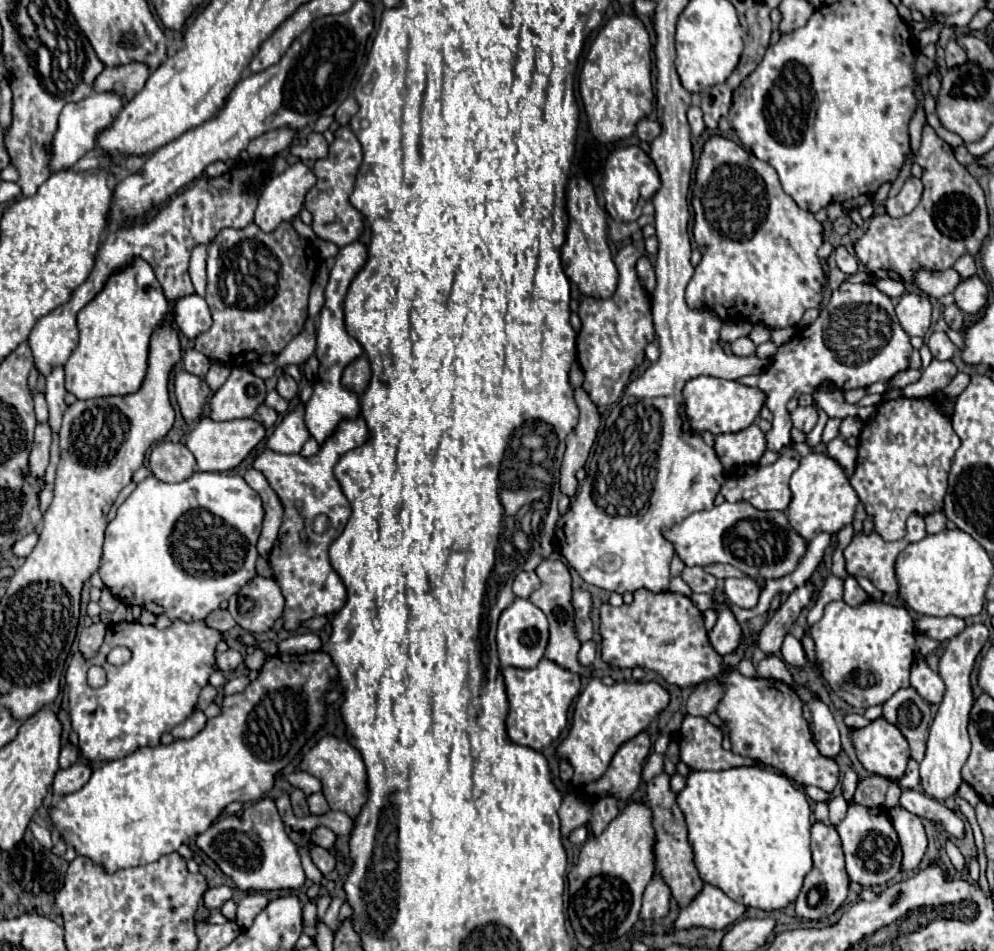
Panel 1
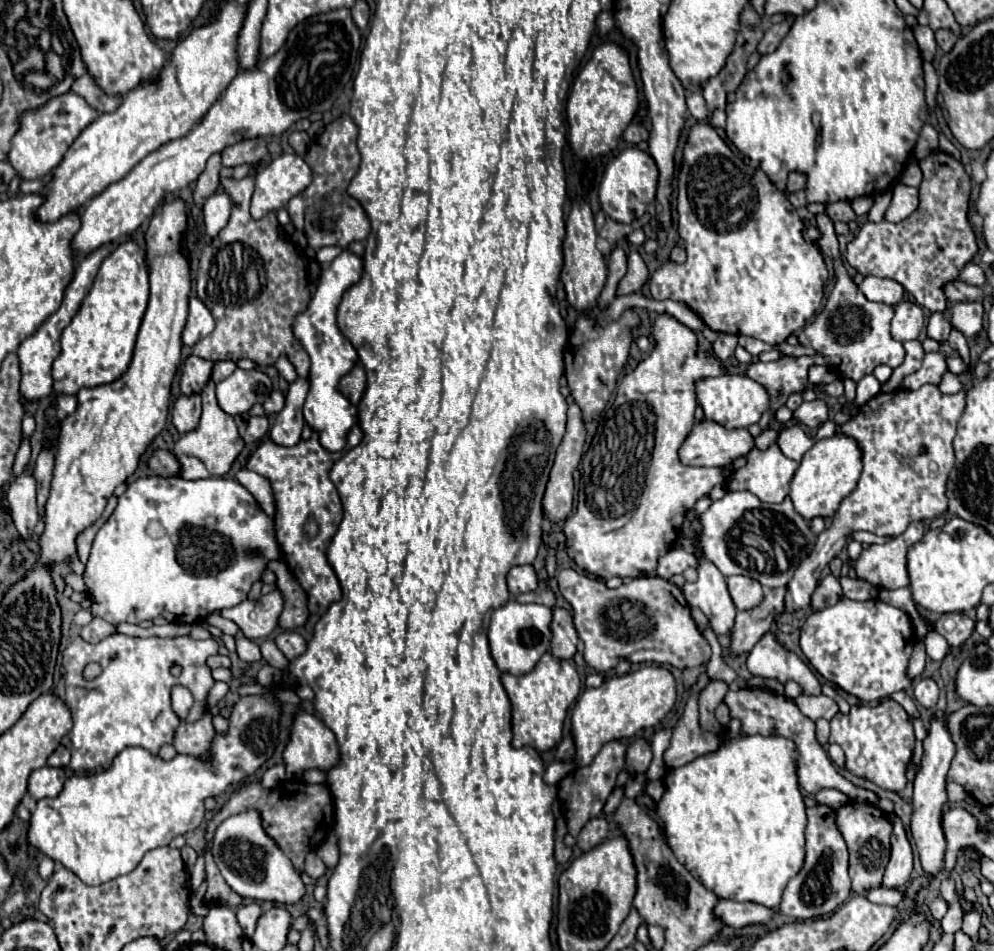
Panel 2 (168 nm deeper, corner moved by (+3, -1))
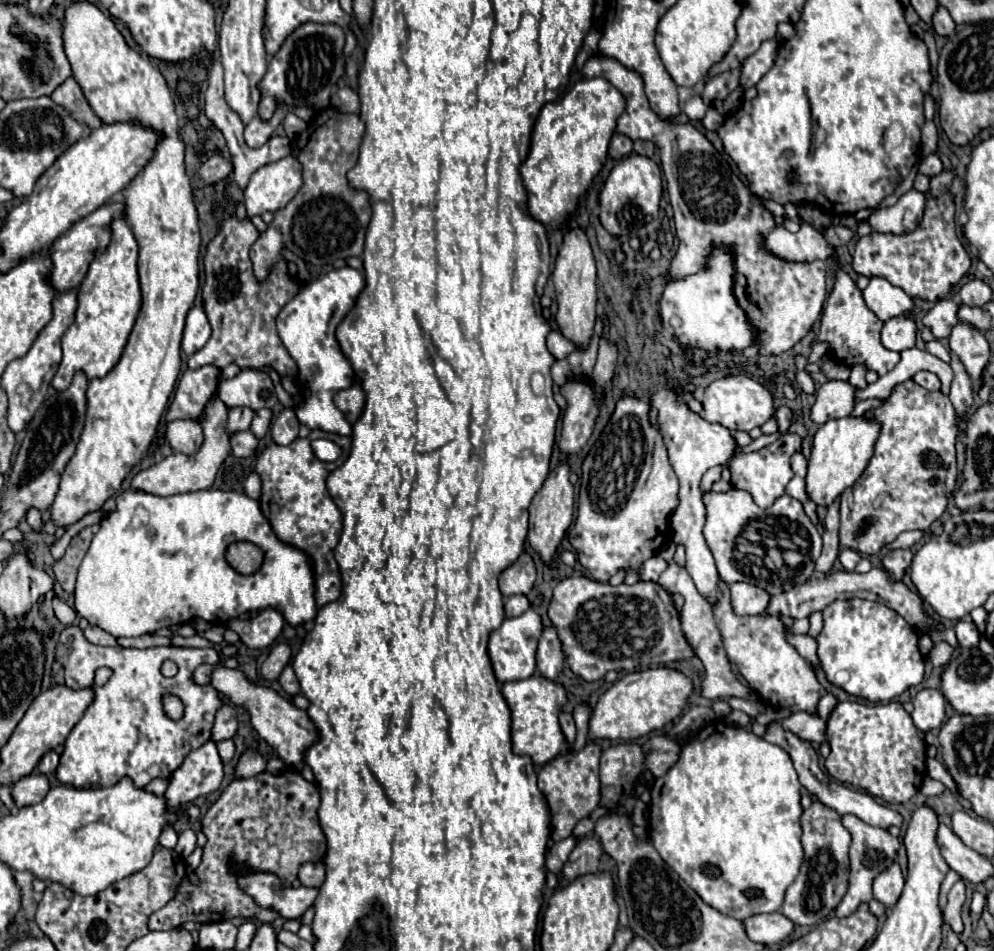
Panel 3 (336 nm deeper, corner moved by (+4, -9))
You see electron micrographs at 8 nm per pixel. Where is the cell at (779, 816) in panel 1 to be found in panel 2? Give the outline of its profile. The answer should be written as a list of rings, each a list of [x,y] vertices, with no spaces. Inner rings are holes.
[[[737,733],[735,737],[723,739],[717,747],[717,751],[701,755],[697,759],[693,759],[689,765],[677,767],[677,769],[669,769],[663,777],[665,783],[665,793],[661,797],[661,801],[657,803],[657,815],[663,821],[663,831],[665,831],[665,841],[669,845],[669,849],[673,849],[673,855],[677,857],[677,861],[681,861],[689,873],[693,873],[693,877],[697,877],[709,891],[713,891],[715,895],[719,895],[721,899],[733,899],[733,901],[751,901],[751,903],[759,903],[765,907],[773,907],[777,909],[781,903],[781,895],[789,883],[789,879],[793,875],[799,873],[803,859],[805,859],[805,825],[807,825],[807,817],[805,817],[805,803],[799,791],[799,783],[797,783],[797,747],[793,741],[789,741],[787,737],[763,737],[763,735],[745,735],[745,733]]]

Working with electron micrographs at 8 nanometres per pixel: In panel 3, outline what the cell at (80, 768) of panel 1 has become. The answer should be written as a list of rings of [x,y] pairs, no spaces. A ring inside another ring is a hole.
[[[38,773],[38,775],[28,775],[24,779],[20,779],[14,787],[12,787],[12,797],[16,801],[16,807],[22,809],[26,805],[36,805],[40,803],[46,793],[50,789],[50,783],[46,779],[46,775]]]

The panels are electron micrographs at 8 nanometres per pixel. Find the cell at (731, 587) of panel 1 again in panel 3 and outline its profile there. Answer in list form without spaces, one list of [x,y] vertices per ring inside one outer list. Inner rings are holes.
[[[732,583],[730,597],[736,615],[762,615],[770,601],[770,595],[764,593],[764,589],[750,583]]]

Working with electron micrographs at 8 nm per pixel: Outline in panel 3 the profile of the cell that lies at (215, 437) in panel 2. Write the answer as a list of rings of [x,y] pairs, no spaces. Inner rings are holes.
[[[214,397],[206,409],[204,415],[200,419],[200,425],[204,429],[204,443],[198,449],[198,453],[194,455],[186,455],[186,453],[172,453],[168,455],[164,461],[140,471],[134,479],[132,479],[132,489],[136,491],[146,491],[152,495],[176,495],[176,493],[188,493],[188,491],[200,491],[200,489],[210,489],[218,469],[222,467],[222,463],[226,461],[226,457],[232,453],[230,449],[230,437],[226,431],[226,421],[228,421],[228,407]]]

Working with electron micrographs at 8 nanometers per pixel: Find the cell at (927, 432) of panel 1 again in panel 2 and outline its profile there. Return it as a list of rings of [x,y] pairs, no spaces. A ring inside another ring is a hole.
[[[937,385],[921,389],[897,389],[879,393],[859,407],[857,415],[841,425],[841,431],[855,437],[863,451],[863,473],[857,489],[841,501],[837,517],[815,543],[813,553],[795,569],[787,587],[787,611],[809,607],[813,589],[819,583],[823,567],[841,553],[845,539],[855,531],[871,531],[875,535],[901,535],[911,521],[929,521],[947,511],[947,477],[955,465],[953,437],[955,427],[965,409],[965,389],[947,395]]]

